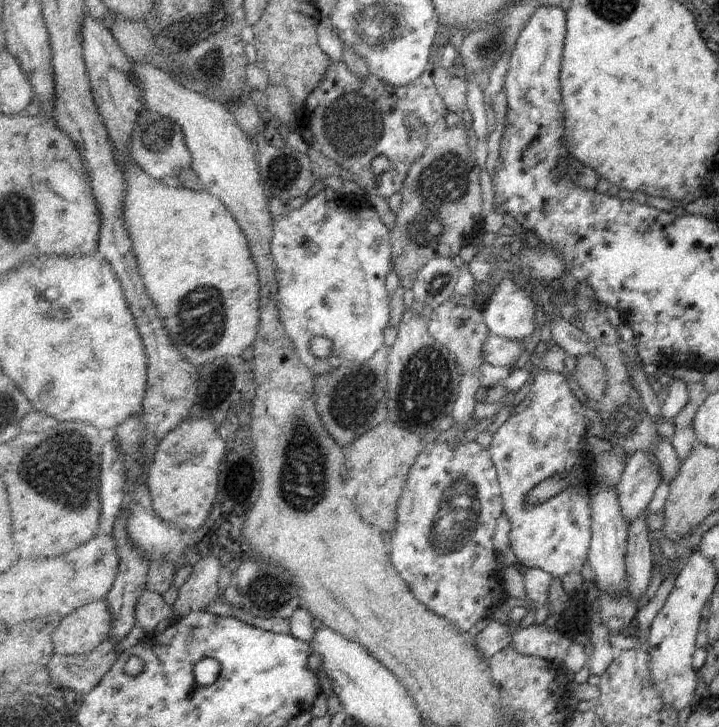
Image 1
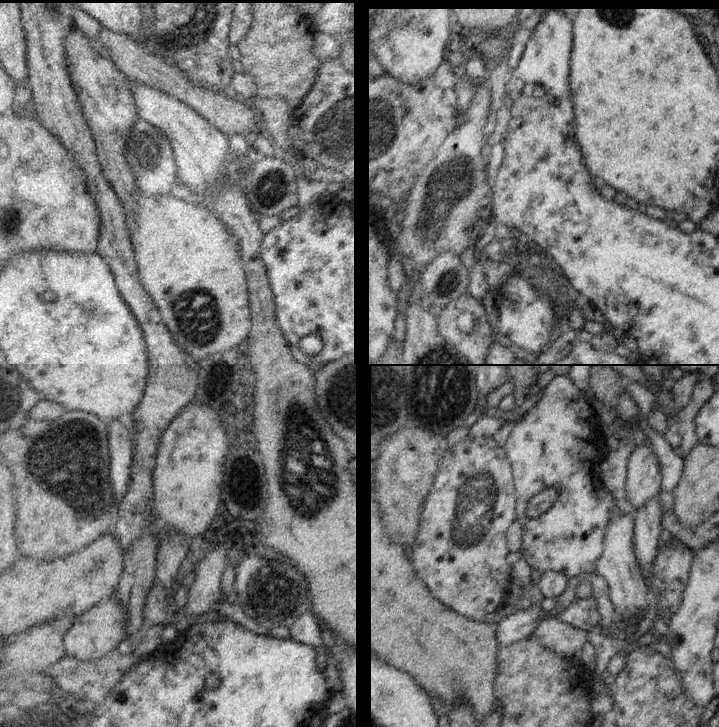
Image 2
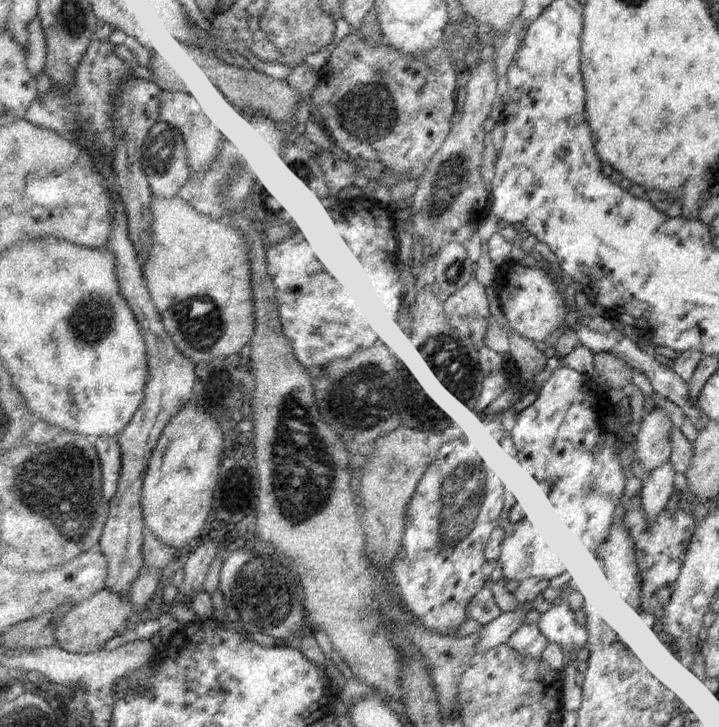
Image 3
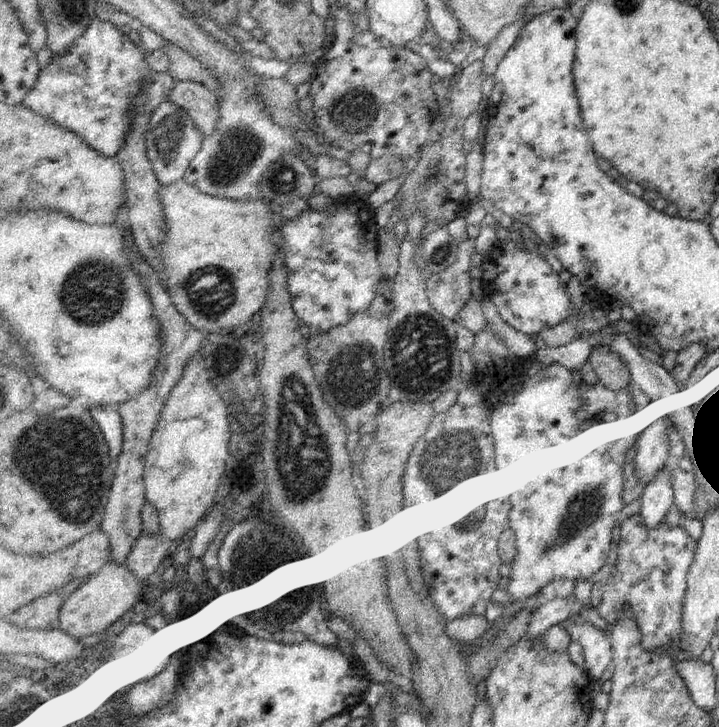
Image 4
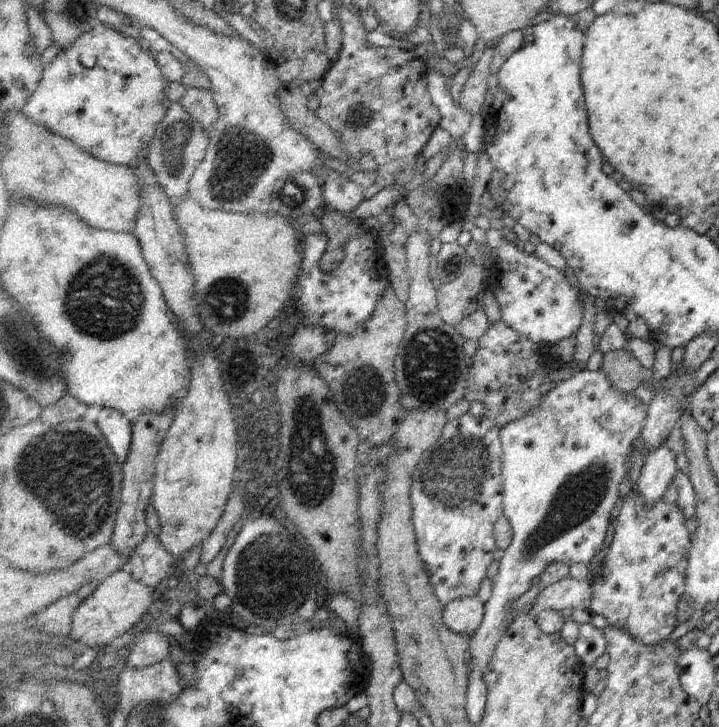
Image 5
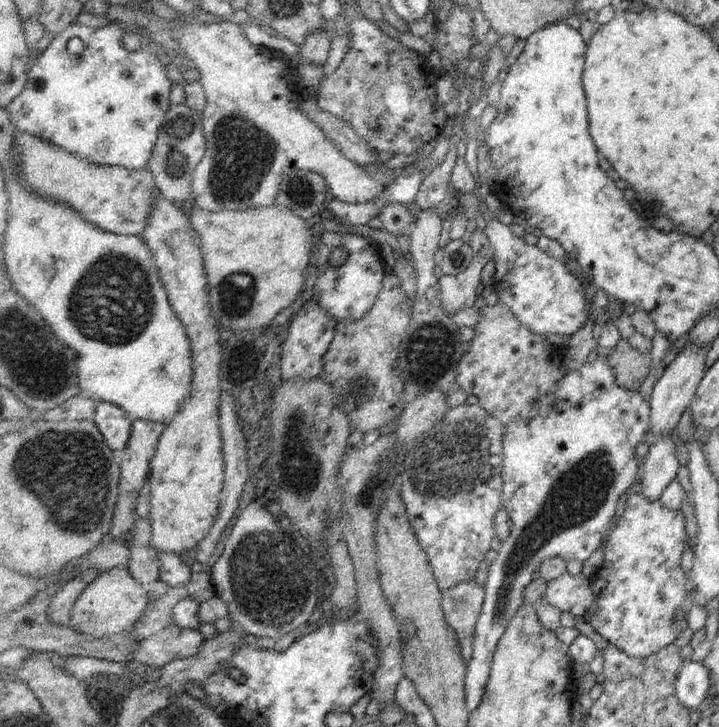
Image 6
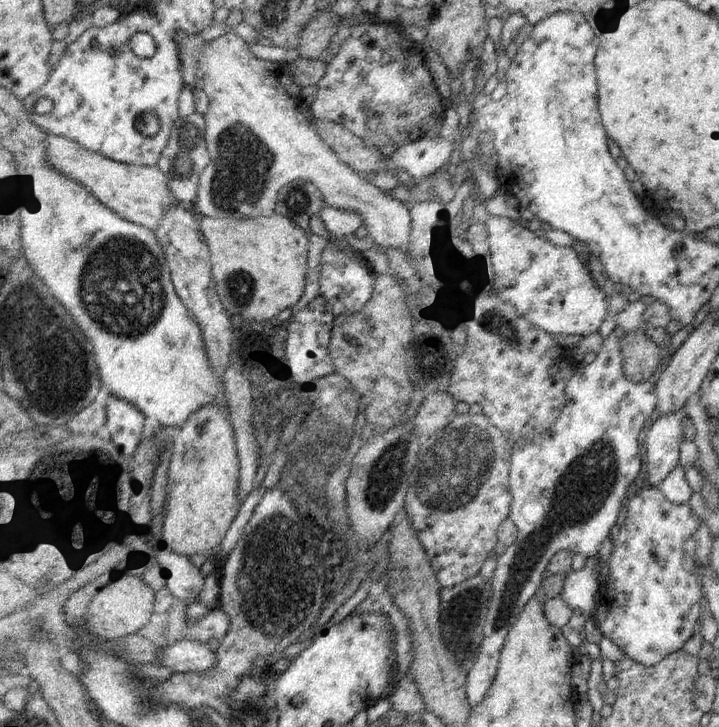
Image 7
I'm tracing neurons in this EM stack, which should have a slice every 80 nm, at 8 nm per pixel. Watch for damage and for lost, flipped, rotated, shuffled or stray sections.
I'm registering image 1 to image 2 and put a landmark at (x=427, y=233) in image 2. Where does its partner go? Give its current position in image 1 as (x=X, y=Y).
(x=423, y=230)

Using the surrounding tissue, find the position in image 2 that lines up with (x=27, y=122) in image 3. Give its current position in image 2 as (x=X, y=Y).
(x=10, y=116)

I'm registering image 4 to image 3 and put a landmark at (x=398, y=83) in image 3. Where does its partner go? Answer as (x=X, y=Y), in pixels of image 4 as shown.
(x=383, y=88)

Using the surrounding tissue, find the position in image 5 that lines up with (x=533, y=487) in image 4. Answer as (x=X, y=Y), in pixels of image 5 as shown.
(x=528, y=477)

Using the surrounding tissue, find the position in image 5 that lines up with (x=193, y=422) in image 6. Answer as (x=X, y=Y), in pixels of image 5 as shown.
(x=201, y=420)

